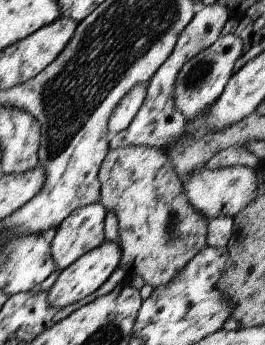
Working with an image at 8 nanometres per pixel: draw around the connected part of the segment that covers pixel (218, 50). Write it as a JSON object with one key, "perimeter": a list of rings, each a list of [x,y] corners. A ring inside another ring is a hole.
{"perimeter":[[[235,32],[228,33],[226,36],[220,36],[209,46],[209,49],[197,53],[181,67],[175,81],[174,102],[187,120],[194,120],[203,109],[213,104],[221,96],[243,51],[243,41],[239,35]]]}

